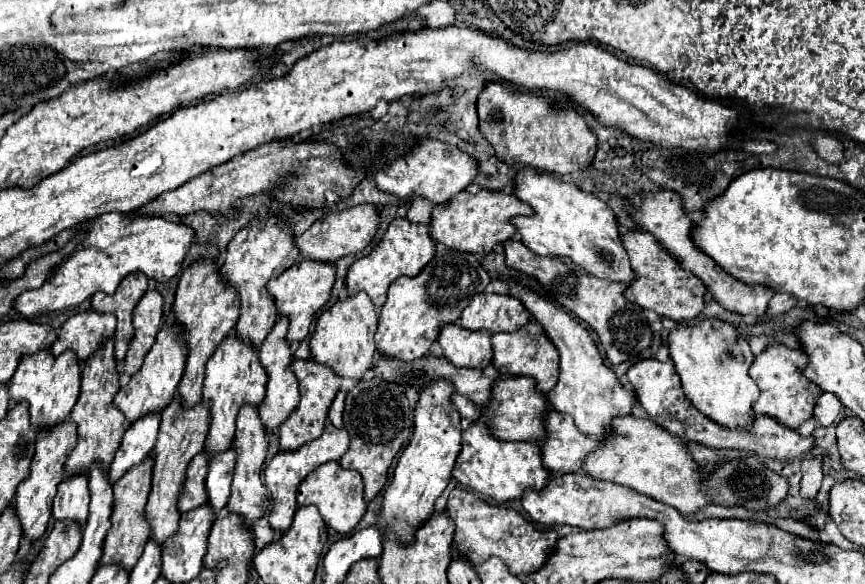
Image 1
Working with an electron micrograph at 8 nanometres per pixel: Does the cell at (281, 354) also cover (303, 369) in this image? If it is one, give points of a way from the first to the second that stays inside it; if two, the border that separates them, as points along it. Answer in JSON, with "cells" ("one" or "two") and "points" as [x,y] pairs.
{"cells":"two","points":[[278,431],[281,424],[285,422],[289,414],[297,407],[300,400],[298,380],[290,367],[294,359]]}

